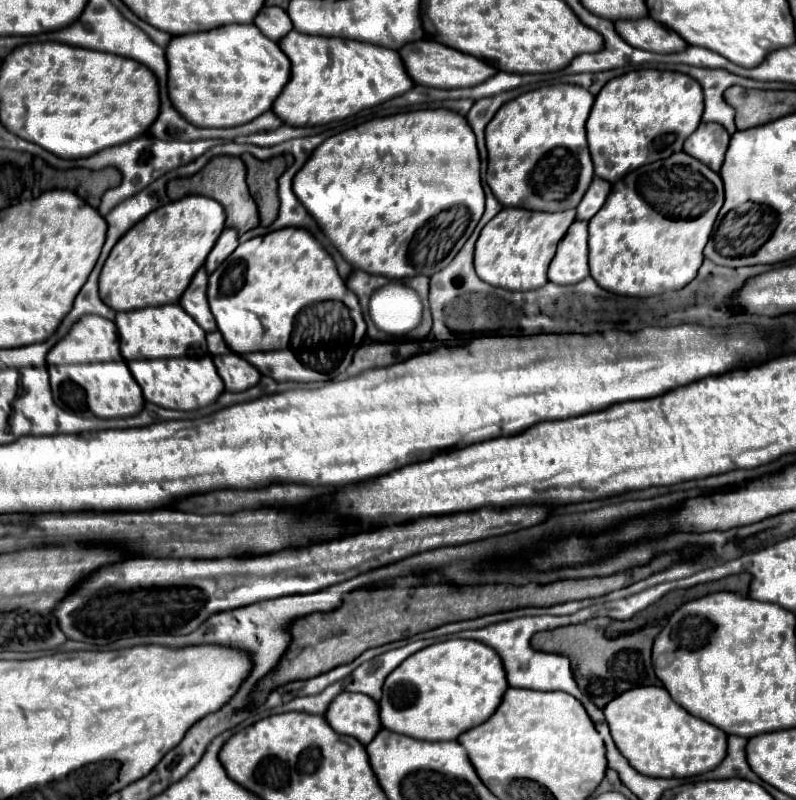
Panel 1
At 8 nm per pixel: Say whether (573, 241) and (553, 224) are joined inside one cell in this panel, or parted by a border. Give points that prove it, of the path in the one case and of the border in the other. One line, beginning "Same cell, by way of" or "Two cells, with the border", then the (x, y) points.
Two cells, with the border (548, 282), (548, 268), (555, 256), (558, 244), (576, 220)

